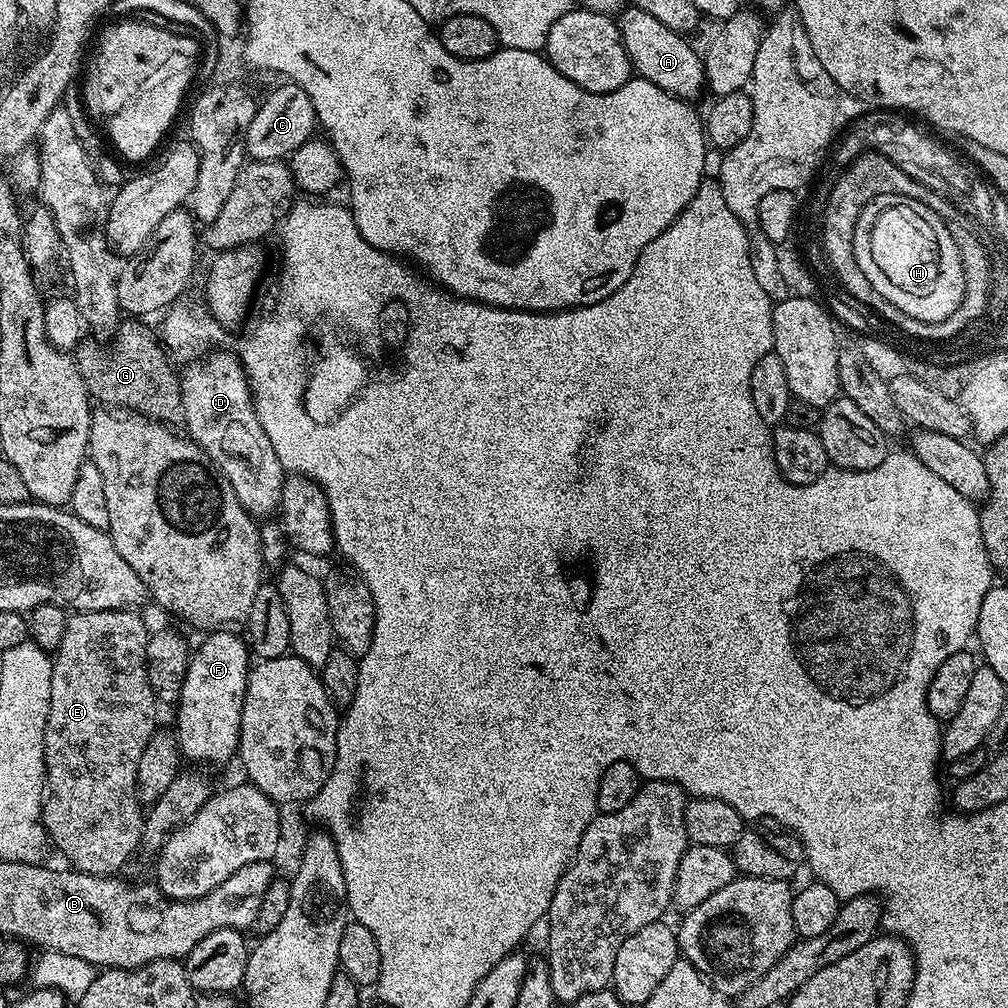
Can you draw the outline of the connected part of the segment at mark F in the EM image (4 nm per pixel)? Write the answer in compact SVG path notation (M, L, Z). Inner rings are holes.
M212 630L200 645L195 646L181 682L180 697L174 704L176 725L174 731L180 747L180 755L185 761L209 760L212 764L224 764L237 755L240 746L243 699L246 696L247 678L250 669L250 649L243 635L235 636L228 630Z

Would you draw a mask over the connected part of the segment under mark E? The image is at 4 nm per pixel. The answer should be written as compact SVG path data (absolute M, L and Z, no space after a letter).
M119 608L118 610L94 610L93 612L78 612L69 615L66 630L62 634L62 642L56 647L52 662L50 710L46 718L46 734L44 735L44 810L42 813L44 831L48 833L51 847L55 851L57 848L69 860L67 863L75 871L85 872L91 876L116 876L119 873L119 868L132 855L137 855L146 815L140 798L136 795L136 779L138 778L138 761L142 759L142 750L146 750L146 742L150 742L150 738L158 731L158 724L156 724L158 699L152 692L145 664L150 628L144 625L140 614L136 610Z

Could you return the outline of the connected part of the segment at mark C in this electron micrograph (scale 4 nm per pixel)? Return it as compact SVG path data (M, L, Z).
M284 82L265 100L261 99L256 106L256 113L244 135L244 151L248 160L284 160L298 151L306 141L313 139L317 131L318 121L314 102L310 102L310 94L297 84Z

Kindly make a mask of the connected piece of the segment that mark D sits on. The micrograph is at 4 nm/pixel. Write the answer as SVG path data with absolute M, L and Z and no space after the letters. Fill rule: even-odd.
M228 352L211 353L212 361L209 364L200 364L204 362L192 362L187 365L188 368L182 372L180 376L180 389L182 390L182 406L184 407L184 423L187 435L193 440L202 451L207 454L208 459L215 471L219 475L226 478L226 482L230 482L230 486L234 486L234 494L238 494L238 502L242 502L242 506L254 518L268 518L273 515L280 507L280 499L282 498L282 486L286 479L286 473L282 462L278 458L278 454L274 454L274 446L270 446L270 438L266 438L266 430L262 430L262 422L258 422L258 414L256 413L256 405L252 402L252 388L248 385L248 376L244 372L244 365L240 363L239 355Z

